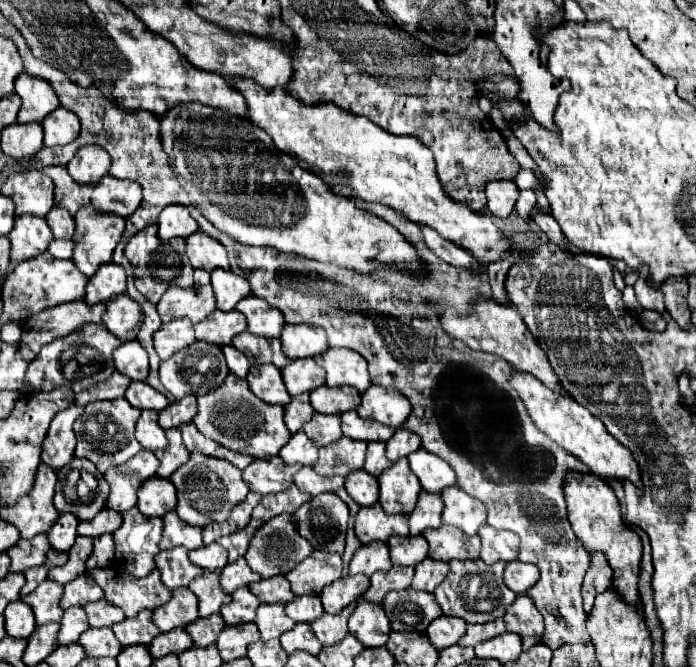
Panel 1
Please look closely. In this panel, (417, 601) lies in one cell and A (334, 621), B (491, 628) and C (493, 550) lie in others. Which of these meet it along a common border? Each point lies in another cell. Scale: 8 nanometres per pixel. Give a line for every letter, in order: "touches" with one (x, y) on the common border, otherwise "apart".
A: apart
B: apart
C: apart

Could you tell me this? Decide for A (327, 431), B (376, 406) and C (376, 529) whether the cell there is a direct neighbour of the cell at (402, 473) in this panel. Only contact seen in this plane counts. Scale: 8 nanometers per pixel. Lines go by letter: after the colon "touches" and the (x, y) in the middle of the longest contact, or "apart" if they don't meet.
A: apart
B: apart
C: touches (389, 512)

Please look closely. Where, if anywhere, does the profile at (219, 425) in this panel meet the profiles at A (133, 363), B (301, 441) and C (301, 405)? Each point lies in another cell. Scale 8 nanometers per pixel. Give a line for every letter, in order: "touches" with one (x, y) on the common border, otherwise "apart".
A: apart
B: touches (285, 444)
C: touches (284, 422)

